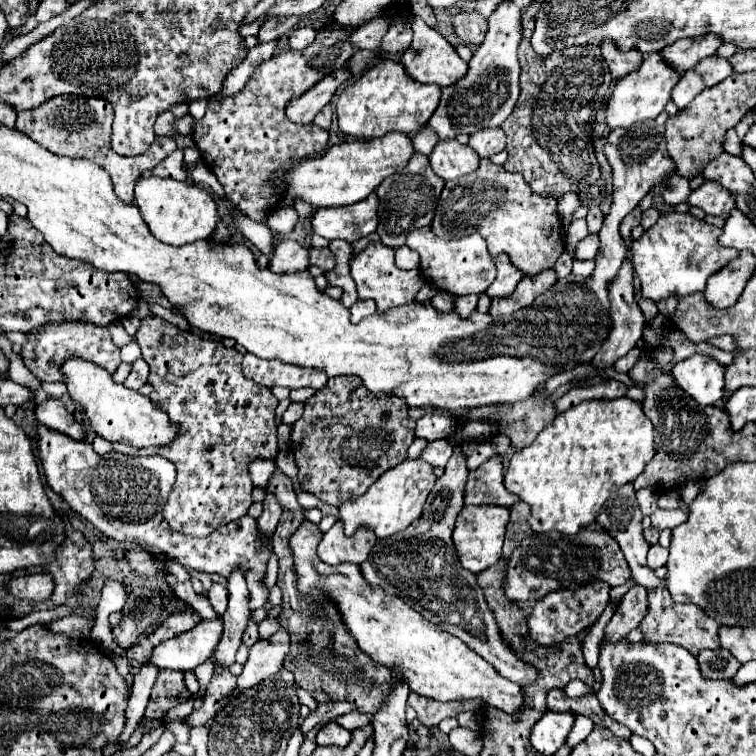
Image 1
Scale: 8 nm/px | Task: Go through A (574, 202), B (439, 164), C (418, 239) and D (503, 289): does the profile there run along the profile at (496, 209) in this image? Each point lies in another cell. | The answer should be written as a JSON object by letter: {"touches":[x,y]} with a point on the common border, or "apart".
{"A":{"touches":[558,214]},"B":{"touches":[465,175]},"C":{"touches":[464,236]},"D":{"touches":[511,262]}}

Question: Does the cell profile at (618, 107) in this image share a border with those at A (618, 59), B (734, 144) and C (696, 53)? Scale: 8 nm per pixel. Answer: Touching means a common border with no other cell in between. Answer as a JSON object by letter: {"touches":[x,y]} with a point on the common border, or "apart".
{"A":{"touches":[634,70]},"B":"apart","C":{"touches":[668,63]}}

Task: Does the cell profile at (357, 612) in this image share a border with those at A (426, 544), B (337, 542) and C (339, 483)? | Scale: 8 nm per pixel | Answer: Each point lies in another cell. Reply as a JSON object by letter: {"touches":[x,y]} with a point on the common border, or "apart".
{"A":{"touches":[439,626]},"B":{"touches":[327,562]},"C":"apart"}

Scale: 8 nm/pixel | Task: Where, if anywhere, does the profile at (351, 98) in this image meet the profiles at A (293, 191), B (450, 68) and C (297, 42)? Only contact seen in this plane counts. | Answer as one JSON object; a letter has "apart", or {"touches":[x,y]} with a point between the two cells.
{"A":{"touches":[382,136]},"B":{"touches":[417,80]},"C":"apart"}

